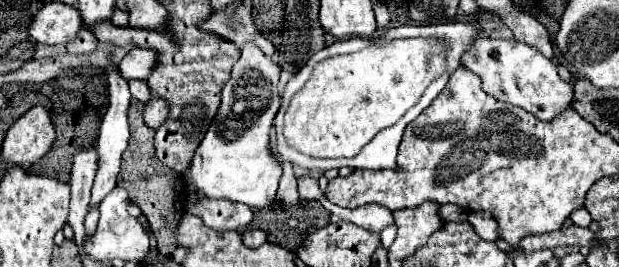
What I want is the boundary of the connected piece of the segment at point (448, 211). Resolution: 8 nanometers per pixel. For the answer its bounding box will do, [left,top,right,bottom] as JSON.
[440,205,468,221]

